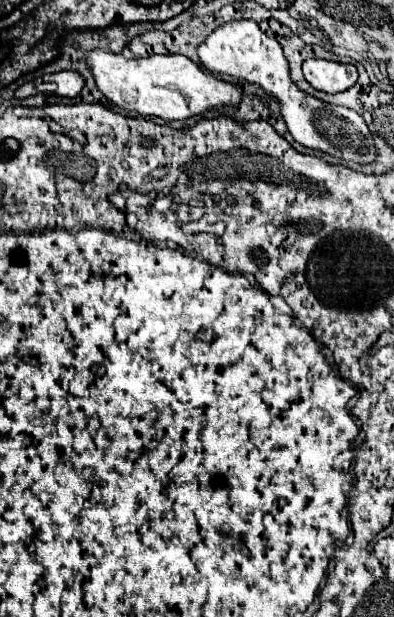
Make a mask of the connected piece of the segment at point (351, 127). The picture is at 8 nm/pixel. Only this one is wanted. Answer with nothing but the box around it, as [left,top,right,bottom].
[197,19,377,165]

